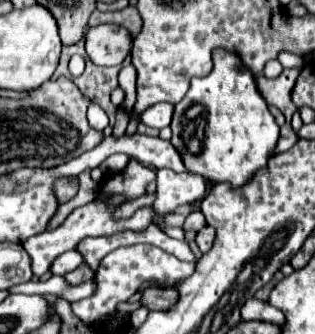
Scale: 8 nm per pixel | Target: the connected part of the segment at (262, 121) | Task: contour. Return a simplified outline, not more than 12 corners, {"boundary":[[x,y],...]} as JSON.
{"boundary":[[216,48],[174,106],[190,172],[234,188],[278,124],[254,74]]}

